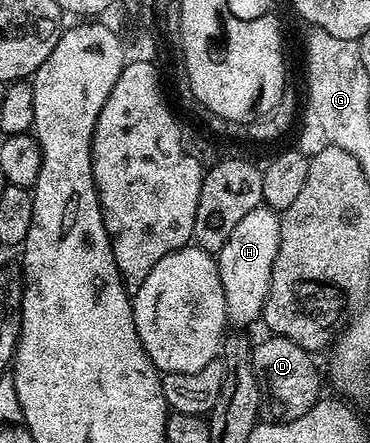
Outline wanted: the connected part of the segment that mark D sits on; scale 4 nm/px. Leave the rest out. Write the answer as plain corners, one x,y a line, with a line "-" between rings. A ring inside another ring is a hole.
268,334
265,337
252,349
253,372
260,388
259,415
268,422
302,418
322,396
320,372
312,361
315,360
313,353
281,336

